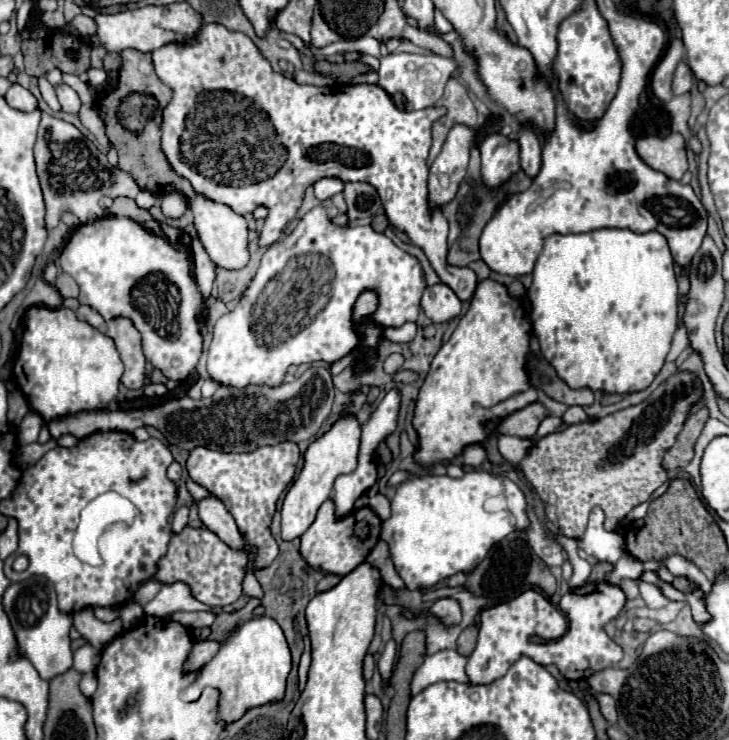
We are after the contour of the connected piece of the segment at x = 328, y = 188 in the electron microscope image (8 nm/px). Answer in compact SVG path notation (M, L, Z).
M323 178L323 180L315 182L313 188L315 188L315 198L317 198L319 202L323 202L323 200L333 198L335 194L343 192L345 184L343 184L341 180L337 180L337 178Z

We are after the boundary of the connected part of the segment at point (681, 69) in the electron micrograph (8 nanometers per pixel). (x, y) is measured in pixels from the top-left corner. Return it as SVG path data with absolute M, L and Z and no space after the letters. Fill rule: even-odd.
M681 62L675 70L675 78L673 78L673 94L687 94L691 90L691 70L685 62Z

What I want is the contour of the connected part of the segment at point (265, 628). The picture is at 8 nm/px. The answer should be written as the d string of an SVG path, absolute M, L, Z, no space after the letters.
M259 616L259 618L251 618L251 620L243 622L243 624L239 624L235 630L229 632L229 638L225 642L221 642L219 652L211 658L211 662L207 662L201 668L197 678L183 690L181 698L185 702L195 702L195 700L199 700L205 686L217 688L219 694L221 694L221 698L219 698L219 720L223 724L233 724L239 718L243 718L243 714L247 710L251 710L251 708L265 706L265 704L275 704L275 702L283 700L289 672L291 672L291 652L289 652L287 640L283 636L283 630L279 628L279 624L273 618Z

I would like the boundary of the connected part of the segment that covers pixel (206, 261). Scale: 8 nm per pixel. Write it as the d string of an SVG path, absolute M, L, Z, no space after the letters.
M193 236L191 242L191 254L193 254L193 266L195 266L195 280L199 286L199 292L203 296L203 300L211 298L211 290L213 290L213 280L215 280L215 264L211 262L211 258L207 256L205 248L199 244L199 238Z

